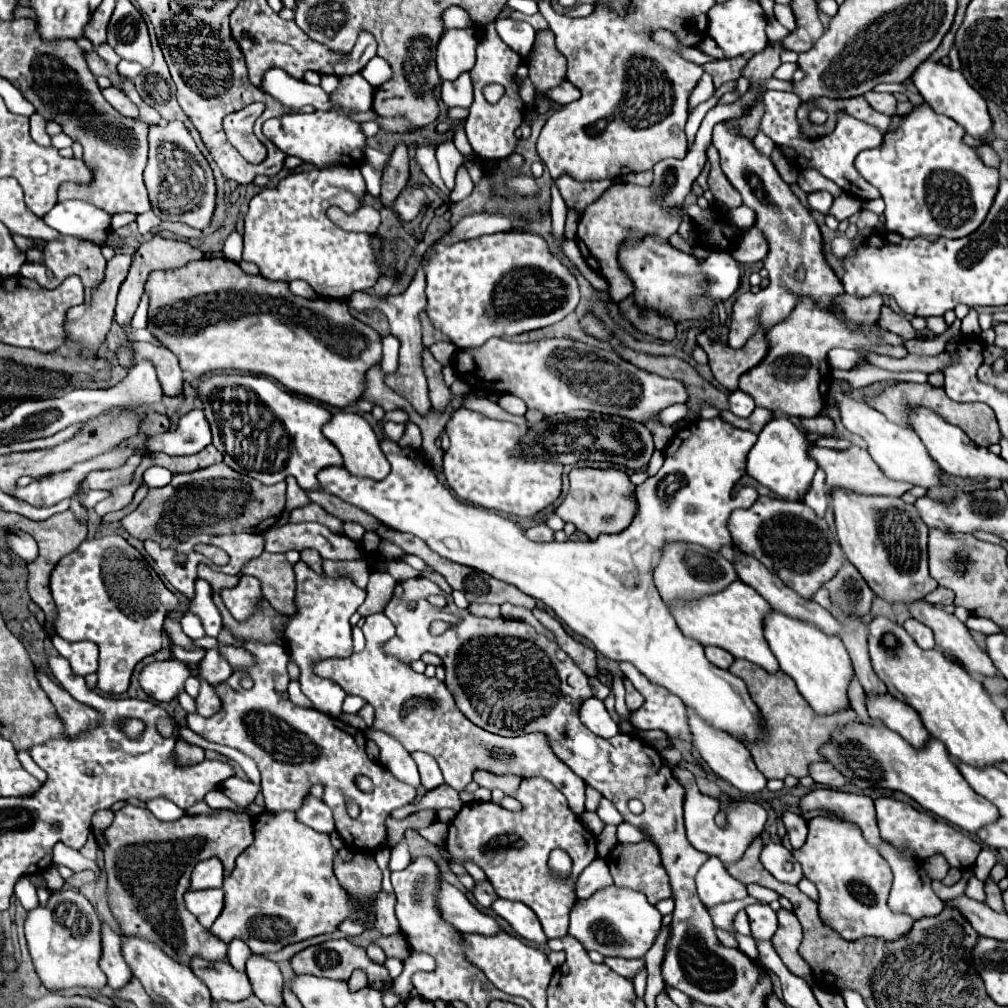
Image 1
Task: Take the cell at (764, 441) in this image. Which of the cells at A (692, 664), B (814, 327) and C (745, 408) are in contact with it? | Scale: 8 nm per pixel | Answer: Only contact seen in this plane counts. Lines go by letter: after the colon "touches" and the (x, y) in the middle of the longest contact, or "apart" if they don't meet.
A: touches (748, 452)
B: touches (764, 426)
C: apart

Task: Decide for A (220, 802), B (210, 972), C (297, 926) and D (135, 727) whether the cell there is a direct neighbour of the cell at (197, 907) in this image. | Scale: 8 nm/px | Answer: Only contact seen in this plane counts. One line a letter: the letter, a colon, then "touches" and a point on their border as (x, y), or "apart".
A: apart
B: apart
C: touches (222, 906)
D: apart

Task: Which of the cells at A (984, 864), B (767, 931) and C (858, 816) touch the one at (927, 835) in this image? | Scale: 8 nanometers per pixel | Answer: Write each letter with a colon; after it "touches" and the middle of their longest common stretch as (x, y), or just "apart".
A: touches (977, 856)
B: apart
C: touches (879, 827)

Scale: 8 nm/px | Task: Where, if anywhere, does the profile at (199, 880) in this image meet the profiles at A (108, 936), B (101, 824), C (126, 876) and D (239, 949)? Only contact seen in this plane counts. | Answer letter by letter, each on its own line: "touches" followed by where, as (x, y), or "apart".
A: apart
B: apart
C: touches (203, 859)
D: apart

